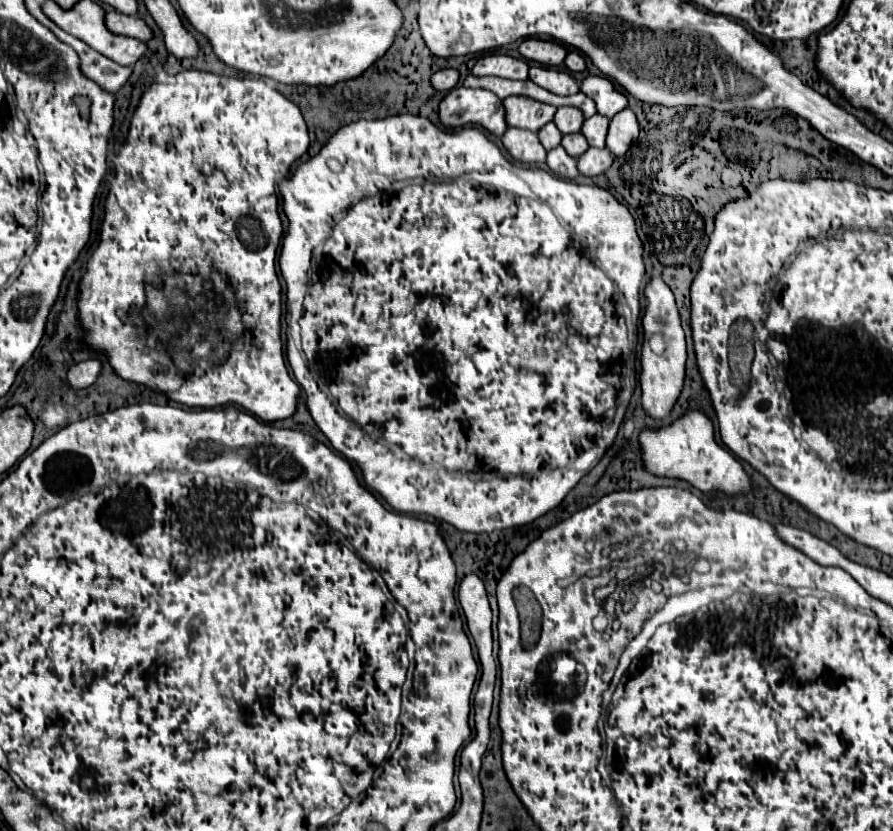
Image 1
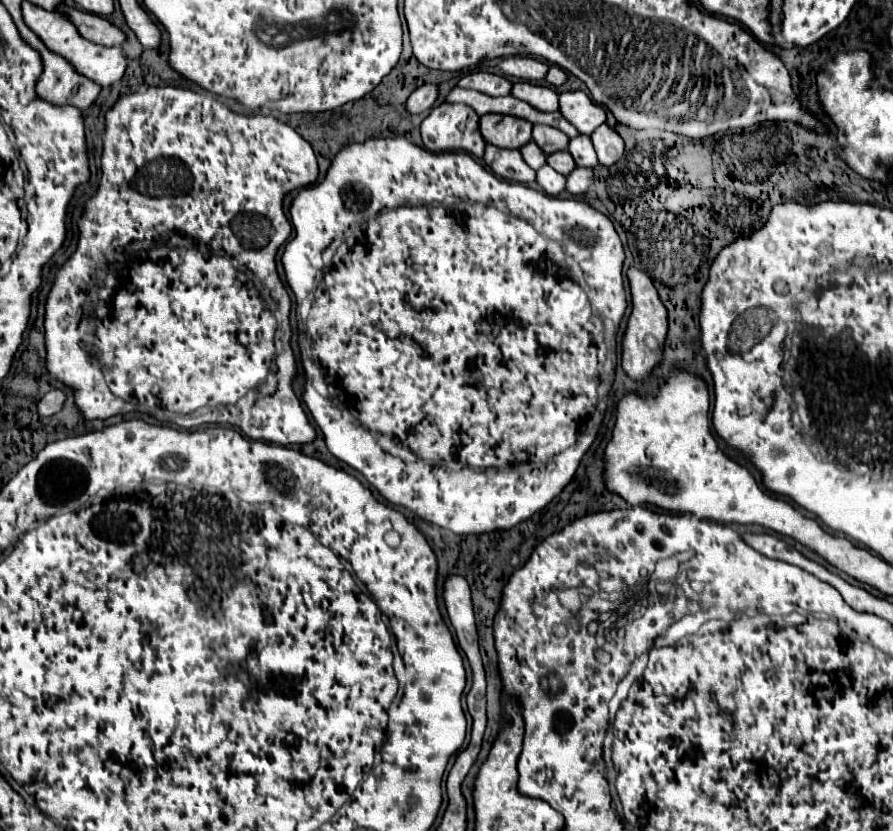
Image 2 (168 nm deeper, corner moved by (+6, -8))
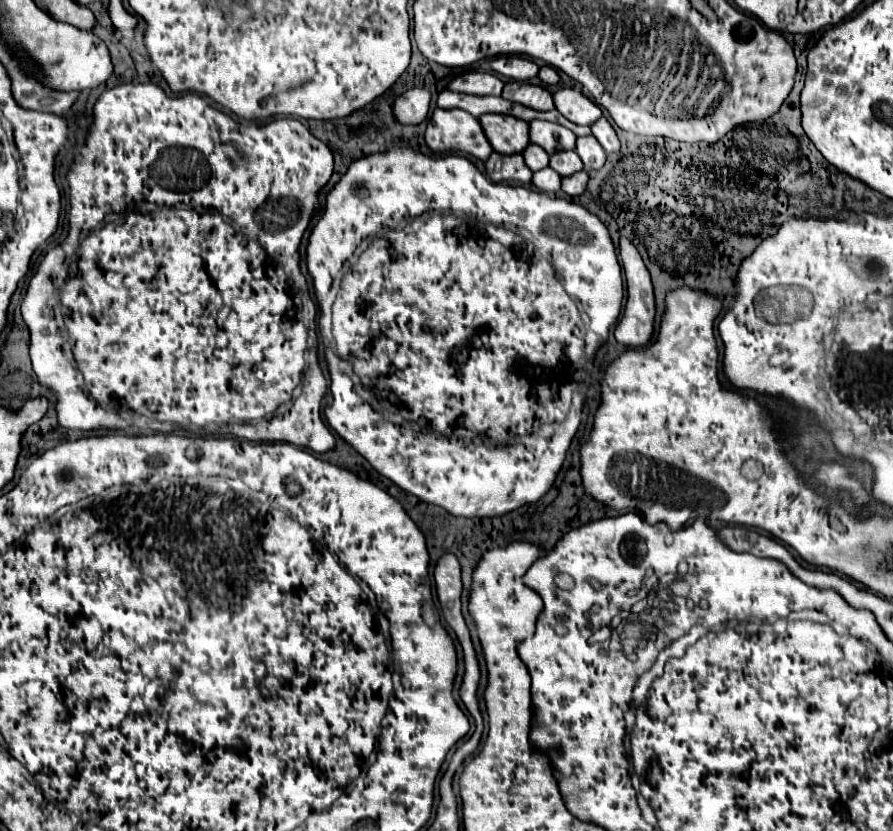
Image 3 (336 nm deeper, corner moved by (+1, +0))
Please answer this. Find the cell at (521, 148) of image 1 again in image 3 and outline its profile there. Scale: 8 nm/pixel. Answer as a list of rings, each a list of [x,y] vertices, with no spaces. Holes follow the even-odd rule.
[[[491,153],[491,157],[485,161],[485,171],[491,177],[491,181],[495,181],[495,183],[517,181],[521,185],[527,185],[533,177],[533,173],[527,169],[527,165],[519,153],[515,153],[515,155]]]

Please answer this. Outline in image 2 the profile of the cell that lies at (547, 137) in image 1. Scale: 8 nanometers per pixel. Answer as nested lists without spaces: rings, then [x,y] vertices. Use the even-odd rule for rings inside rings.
[[[534,141],[526,143],[526,145],[520,149],[520,153],[522,153],[524,161],[526,161],[532,169],[536,169],[536,171],[546,163],[546,153],[542,153],[542,149],[538,149],[538,143],[534,143]]]

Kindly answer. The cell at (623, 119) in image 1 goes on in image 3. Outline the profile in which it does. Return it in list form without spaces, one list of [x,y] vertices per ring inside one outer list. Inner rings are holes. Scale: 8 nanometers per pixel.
[[[601,117],[597,123],[593,123],[591,127],[595,139],[601,143],[605,153],[617,153],[619,151],[619,139],[615,135],[615,129],[609,125],[609,121],[605,117]]]

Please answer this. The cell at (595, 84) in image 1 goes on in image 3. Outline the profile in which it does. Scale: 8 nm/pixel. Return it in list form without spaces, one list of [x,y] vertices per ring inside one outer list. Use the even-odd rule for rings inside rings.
[[[559,89],[553,95],[555,109],[577,125],[593,125],[601,117],[597,103],[587,99],[579,89]]]

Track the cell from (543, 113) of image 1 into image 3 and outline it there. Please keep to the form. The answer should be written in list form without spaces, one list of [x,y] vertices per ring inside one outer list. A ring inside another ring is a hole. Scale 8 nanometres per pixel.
[[[487,113],[479,117],[479,123],[485,131],[487,141],[497,153],[513,155],[521,153],[529,145],[529,123],[523,119],[515,119],[511,115]]]

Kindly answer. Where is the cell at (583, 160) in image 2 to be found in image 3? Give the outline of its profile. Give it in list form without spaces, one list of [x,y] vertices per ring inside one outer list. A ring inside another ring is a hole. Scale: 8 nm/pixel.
[[[589,135],[589,137],[579,137],[575,151],[577,151],[577,155],[581,157],[581,161],[583,161],[583,165],[585,165],[587,171],[591,171],[591,169],[601,169],[601,167],[605,165],[605,153],[603,153],[599,141],[595,141],[593,135]]]

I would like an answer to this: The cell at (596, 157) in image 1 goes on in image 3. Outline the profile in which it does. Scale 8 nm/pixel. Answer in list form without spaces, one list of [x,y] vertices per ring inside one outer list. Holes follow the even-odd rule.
[[[579,171],[579,173],[571,175],[571,177],[563,177],[561,179],[561,189],[571,197],[579,197],[587,187],[587,179],[589,179],[587,171]]]

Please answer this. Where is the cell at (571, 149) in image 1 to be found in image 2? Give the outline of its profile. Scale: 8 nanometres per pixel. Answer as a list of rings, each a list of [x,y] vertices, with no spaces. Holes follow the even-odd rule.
[[[554,151],[552,155],[548,155],[548,165],[562,175],[568,175],[576,167],[576,163],[568,151]]]

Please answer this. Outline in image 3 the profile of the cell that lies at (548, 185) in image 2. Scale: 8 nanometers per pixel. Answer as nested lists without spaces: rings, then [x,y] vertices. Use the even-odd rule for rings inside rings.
[[[545,167],[545,169],[537,171],[537,173],[533,173],[531,183],[533,183],[539,191],[551,193],[551,195],[561,189],[561,177],[559,177],[551,167]]]

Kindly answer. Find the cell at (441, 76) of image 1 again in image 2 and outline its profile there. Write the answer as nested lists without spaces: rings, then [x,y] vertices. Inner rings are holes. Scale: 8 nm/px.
[[[422,85],[408,97],[406,107],[410,113],[422,113],[422,111],[432,109],[436,99],[438,99],[438,87],[436,85]]]

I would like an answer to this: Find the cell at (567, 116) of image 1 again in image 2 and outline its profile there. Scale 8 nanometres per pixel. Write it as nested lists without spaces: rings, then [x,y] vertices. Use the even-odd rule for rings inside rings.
[[[534,125],[532,131],[532,139],[542,147],[544,153],[554,153],[554,151],[562,151],[568,149],[570,137],[566,137],[566,133],[562,133],[560,129],[554,129],[550,125]]]

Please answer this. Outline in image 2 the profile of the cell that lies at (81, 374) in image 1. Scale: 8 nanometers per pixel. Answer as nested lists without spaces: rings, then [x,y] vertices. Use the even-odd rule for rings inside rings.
[[[52,389],[52,391],[48,391],[48,393],[40,399],[40,403],[38,403],[38,413],[40,413],[42,417],[54,415],[54,413],[58,413],[58,411],[62,409],[64,401],[66,401],[64,389]]]

